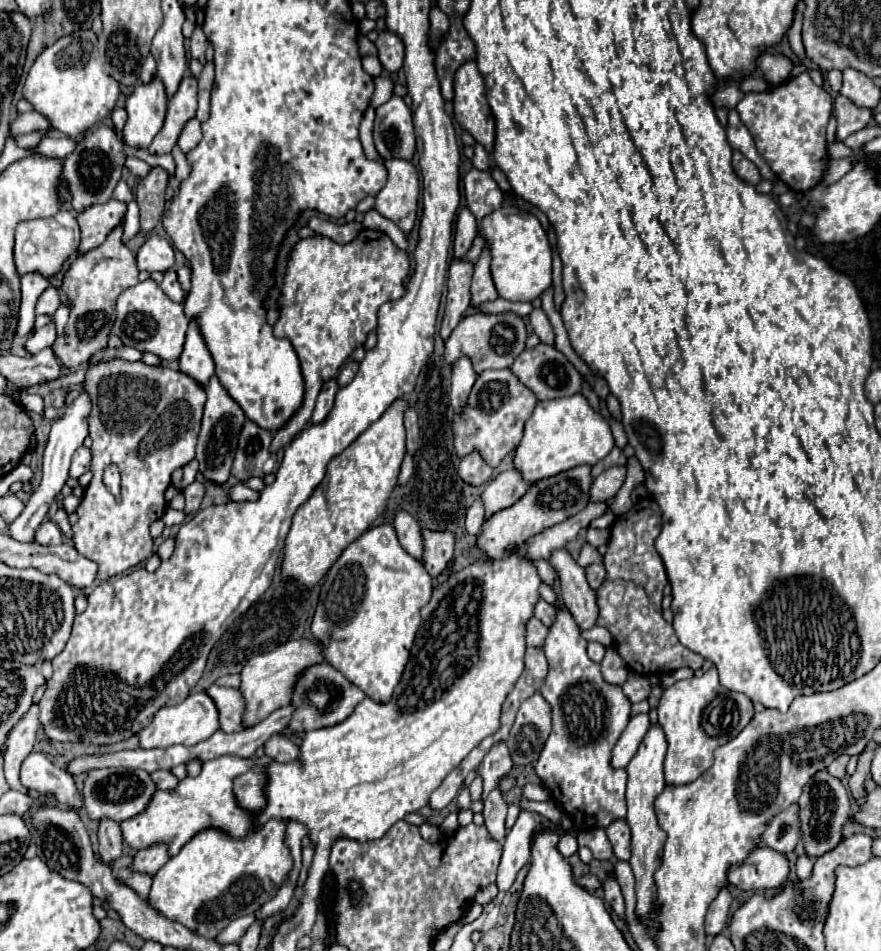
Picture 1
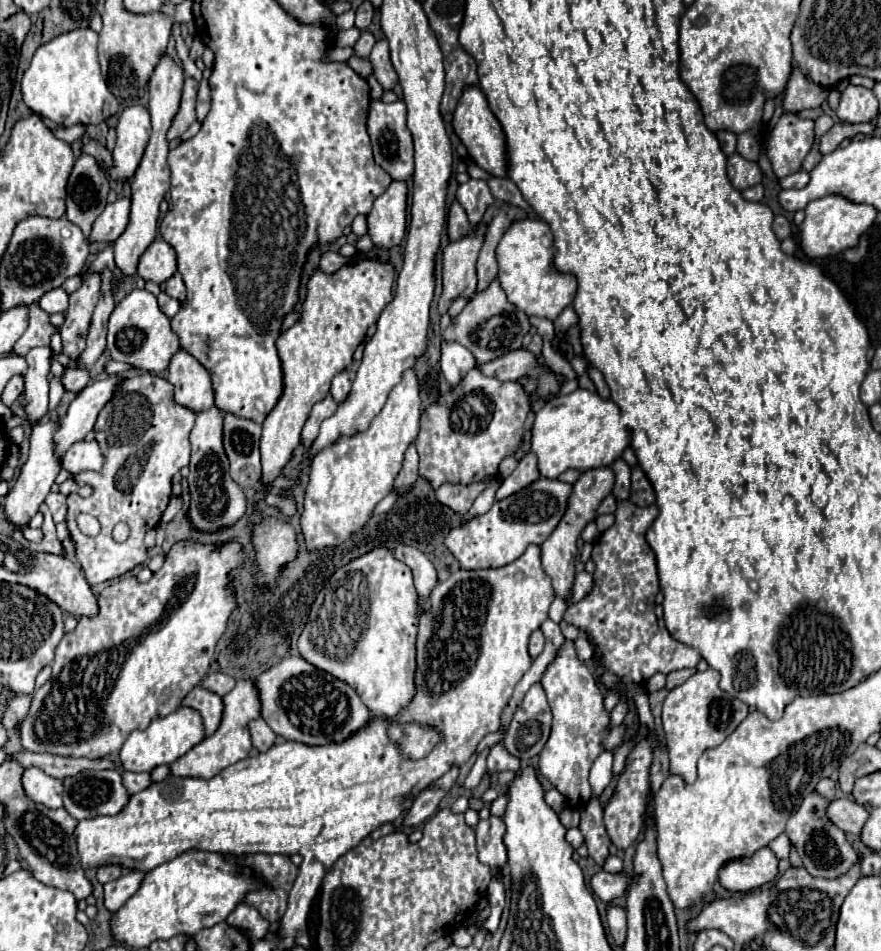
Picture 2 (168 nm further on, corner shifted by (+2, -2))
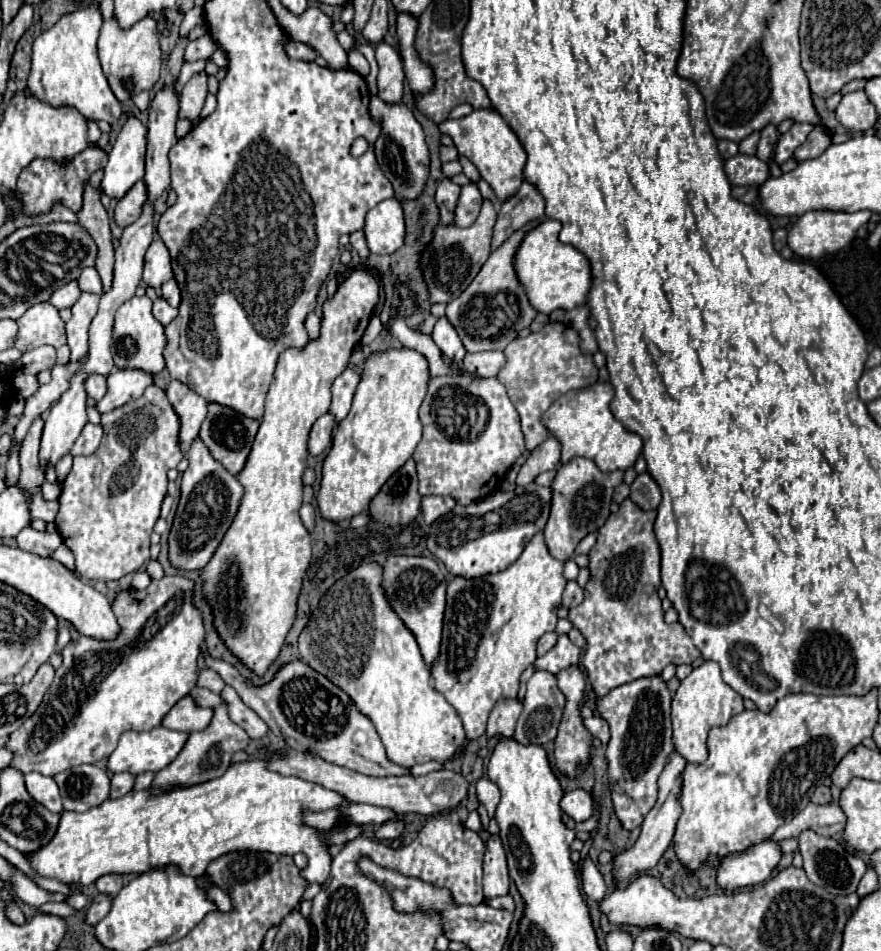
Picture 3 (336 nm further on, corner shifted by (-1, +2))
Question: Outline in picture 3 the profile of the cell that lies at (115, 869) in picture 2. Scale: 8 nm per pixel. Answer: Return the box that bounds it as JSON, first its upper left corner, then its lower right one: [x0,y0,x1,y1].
[96,873,122,895]

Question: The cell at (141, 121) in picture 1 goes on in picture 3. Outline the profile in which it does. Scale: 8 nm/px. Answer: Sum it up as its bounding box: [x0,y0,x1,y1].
[100,115,146,199]

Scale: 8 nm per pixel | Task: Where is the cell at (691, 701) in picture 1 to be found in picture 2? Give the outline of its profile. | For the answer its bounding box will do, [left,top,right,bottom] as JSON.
[663,669,749,783]

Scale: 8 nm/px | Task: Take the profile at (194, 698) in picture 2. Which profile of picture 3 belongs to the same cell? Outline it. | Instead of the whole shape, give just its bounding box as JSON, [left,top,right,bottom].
[162,695,212,733]

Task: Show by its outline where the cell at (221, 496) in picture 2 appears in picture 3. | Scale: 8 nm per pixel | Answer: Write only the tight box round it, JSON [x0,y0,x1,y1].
[168,437,244,569]

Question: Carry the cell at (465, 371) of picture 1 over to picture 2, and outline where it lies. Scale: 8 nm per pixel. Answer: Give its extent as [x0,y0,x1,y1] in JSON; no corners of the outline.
[441,341,477,387]

